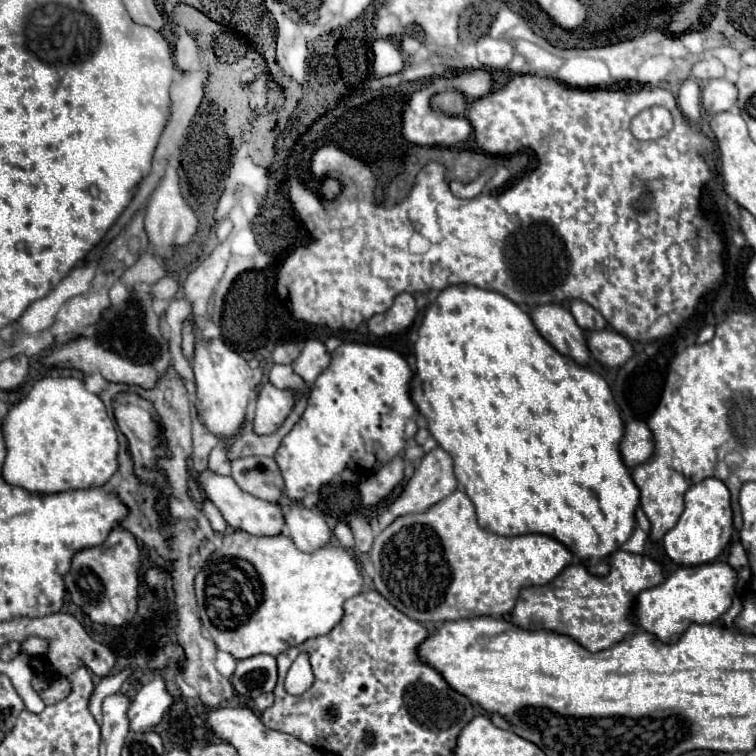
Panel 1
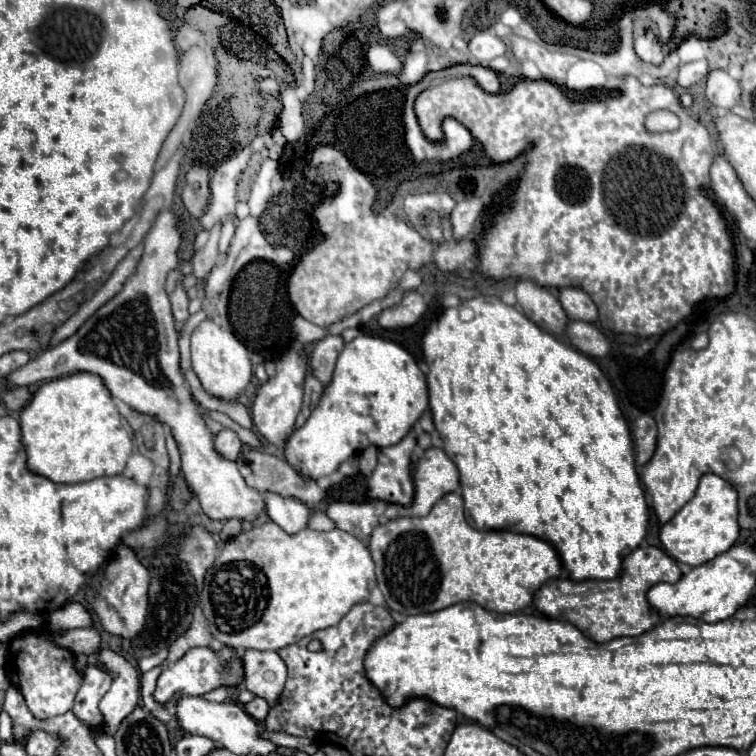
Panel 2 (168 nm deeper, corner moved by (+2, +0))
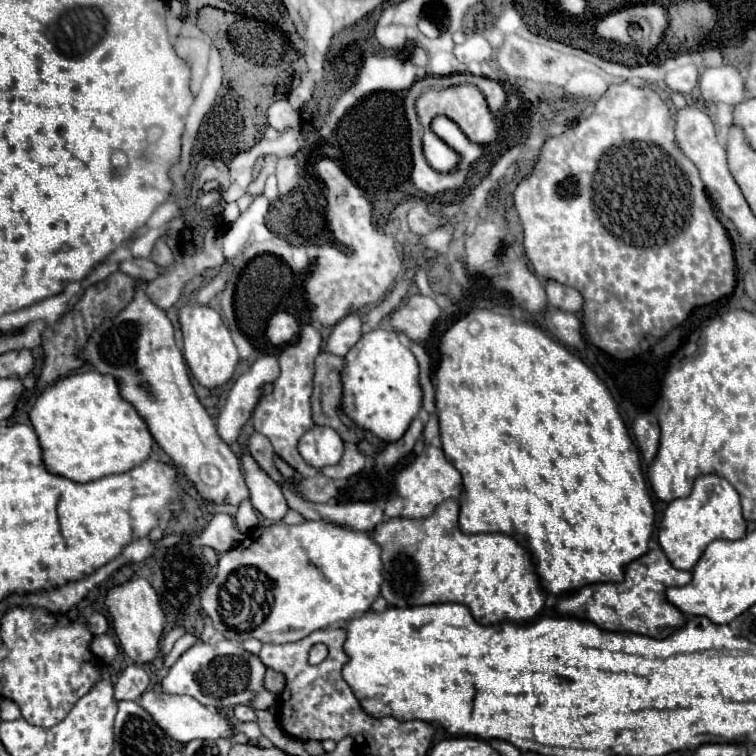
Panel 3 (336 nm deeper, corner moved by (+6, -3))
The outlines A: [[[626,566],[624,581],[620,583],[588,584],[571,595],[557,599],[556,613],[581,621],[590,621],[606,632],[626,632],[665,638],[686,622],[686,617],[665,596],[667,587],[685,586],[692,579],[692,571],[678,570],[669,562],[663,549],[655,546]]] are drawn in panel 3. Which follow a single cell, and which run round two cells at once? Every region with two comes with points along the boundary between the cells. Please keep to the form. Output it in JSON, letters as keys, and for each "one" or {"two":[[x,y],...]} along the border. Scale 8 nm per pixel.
{"A":"one"}

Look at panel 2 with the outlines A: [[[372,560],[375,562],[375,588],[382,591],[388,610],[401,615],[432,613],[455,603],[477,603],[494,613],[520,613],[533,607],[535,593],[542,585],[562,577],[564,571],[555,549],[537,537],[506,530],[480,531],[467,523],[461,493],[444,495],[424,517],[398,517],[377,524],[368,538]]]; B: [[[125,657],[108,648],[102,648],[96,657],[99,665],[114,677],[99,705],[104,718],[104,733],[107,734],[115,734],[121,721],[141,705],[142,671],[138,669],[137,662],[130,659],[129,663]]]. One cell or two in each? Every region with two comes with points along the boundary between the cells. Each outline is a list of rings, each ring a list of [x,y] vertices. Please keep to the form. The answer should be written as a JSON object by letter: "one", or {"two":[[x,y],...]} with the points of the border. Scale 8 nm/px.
{"A":"one","B":"one"}

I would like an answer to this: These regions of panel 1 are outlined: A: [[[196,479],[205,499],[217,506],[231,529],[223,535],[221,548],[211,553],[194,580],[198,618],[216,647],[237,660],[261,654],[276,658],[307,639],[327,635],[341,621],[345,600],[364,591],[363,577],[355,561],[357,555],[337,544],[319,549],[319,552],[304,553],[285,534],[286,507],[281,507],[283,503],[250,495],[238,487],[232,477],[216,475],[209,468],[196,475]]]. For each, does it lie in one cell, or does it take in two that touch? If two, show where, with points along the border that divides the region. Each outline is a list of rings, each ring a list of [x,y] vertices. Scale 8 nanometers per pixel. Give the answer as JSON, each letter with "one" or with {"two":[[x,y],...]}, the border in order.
{"A":{"two":[[231,530],[243,530],[255,536],[275,536],[284,533]]}}

